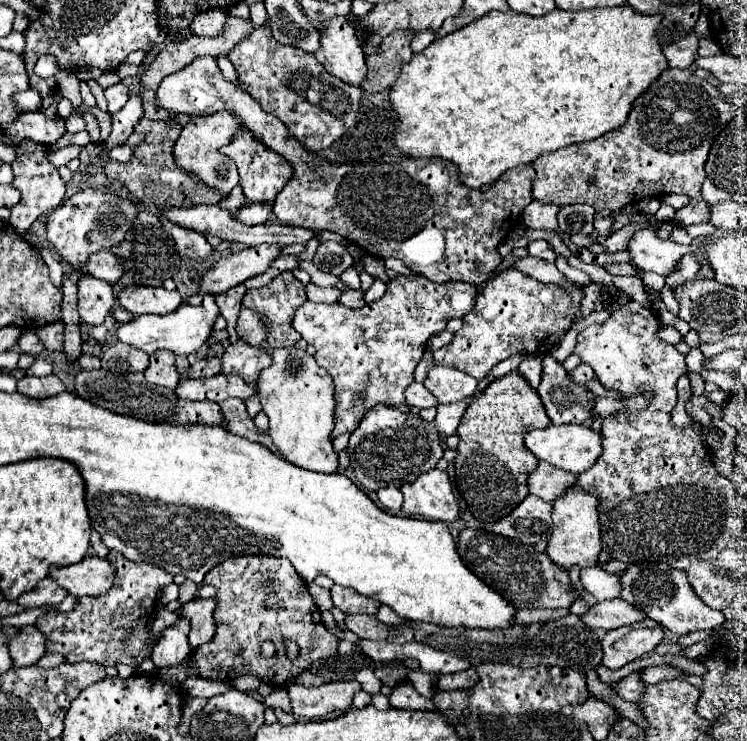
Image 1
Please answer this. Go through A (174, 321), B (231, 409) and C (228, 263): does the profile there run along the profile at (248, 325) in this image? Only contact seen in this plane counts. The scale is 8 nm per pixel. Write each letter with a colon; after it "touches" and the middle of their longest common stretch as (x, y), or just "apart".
A: apart
B: apart
C: apart

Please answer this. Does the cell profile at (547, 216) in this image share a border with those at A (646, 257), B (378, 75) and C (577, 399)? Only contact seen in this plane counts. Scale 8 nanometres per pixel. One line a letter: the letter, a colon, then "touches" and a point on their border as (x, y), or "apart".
A: apart
B: apart
C: apart

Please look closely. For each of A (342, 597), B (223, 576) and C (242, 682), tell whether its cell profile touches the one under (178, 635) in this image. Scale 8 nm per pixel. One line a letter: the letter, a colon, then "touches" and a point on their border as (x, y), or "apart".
A: apart
B: touches (176, 664)
C: apart

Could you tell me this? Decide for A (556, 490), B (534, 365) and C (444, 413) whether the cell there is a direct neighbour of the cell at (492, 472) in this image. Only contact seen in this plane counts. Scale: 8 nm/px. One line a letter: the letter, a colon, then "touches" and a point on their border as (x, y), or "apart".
A: touches (529, 475)
B: touches (526, 380)
C: touches (463, 415)

